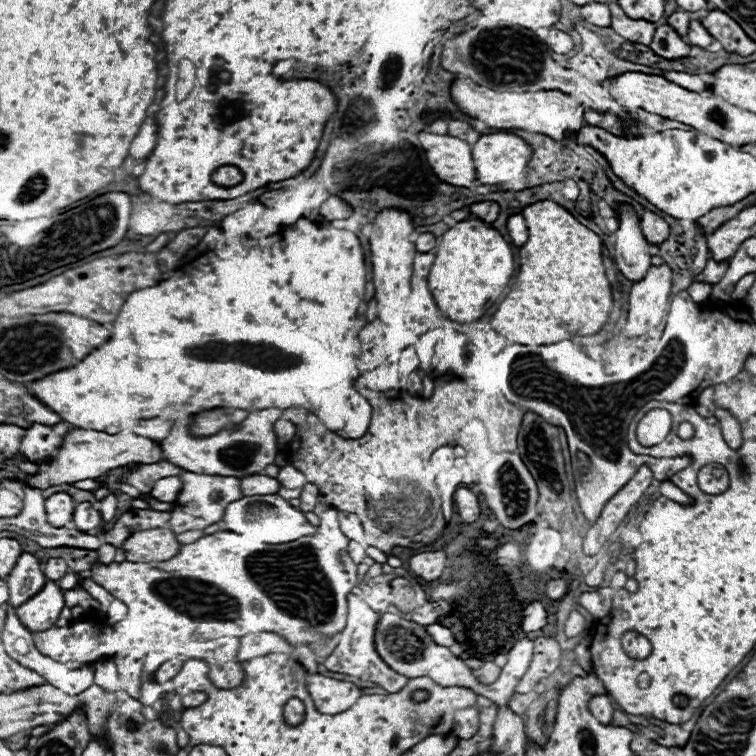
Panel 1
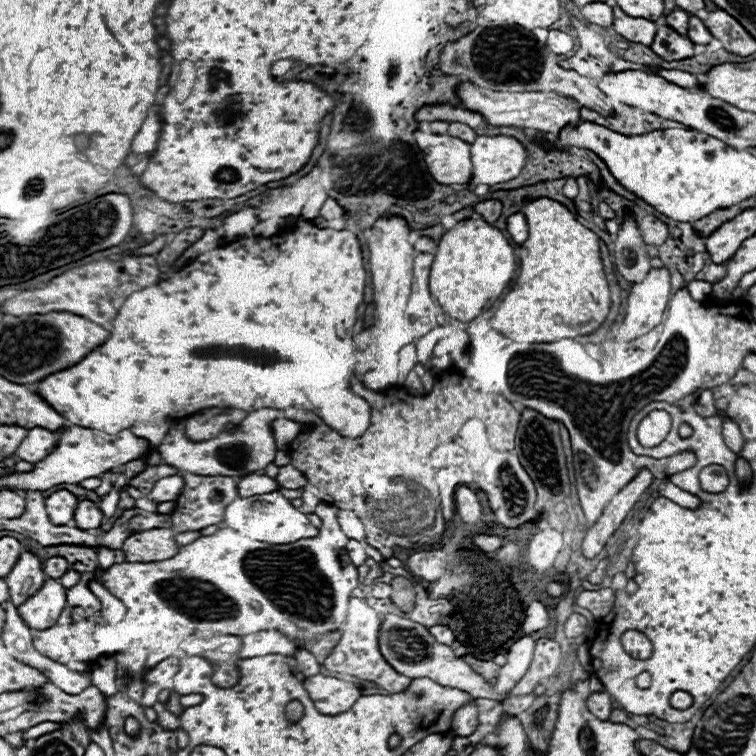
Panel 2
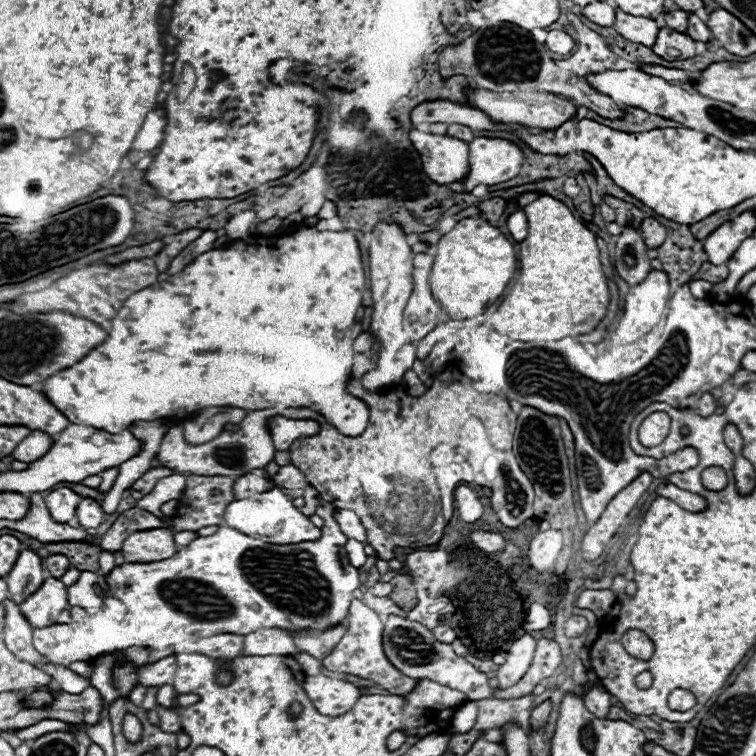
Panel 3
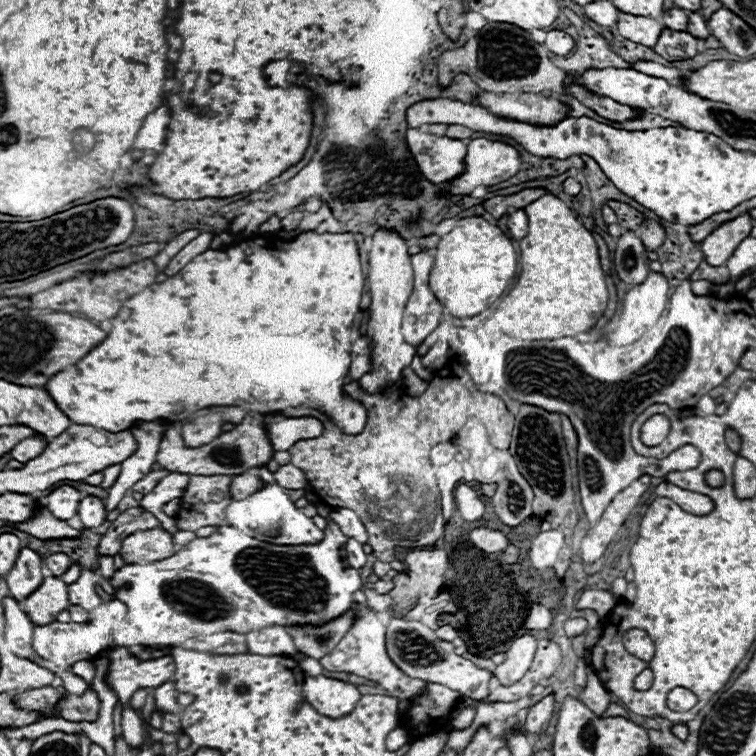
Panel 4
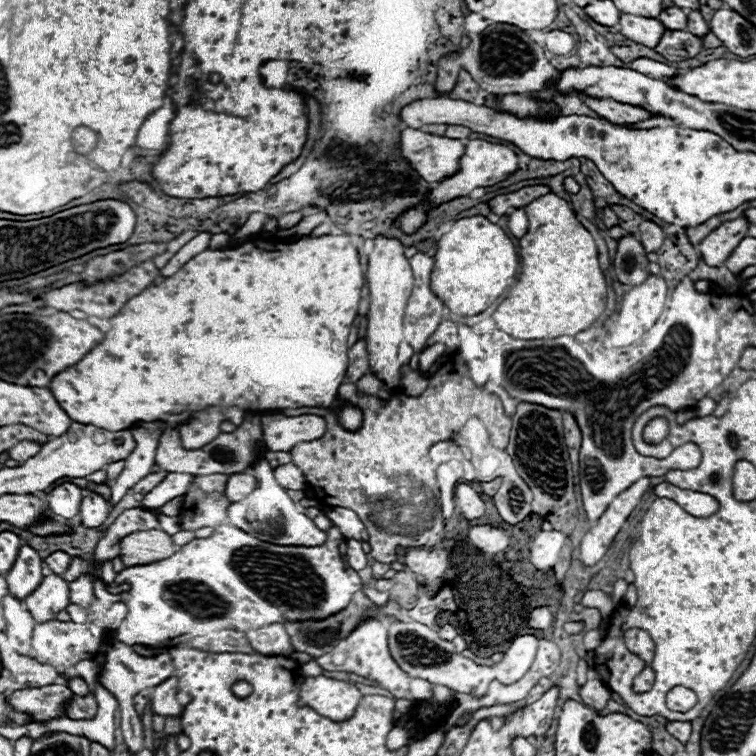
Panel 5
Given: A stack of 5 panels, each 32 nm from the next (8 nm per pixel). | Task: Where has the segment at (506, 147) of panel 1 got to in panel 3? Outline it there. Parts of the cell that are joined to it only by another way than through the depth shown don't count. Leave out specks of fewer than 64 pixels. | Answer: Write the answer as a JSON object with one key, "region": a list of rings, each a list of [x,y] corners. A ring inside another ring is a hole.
{"region":[[[474,138],[470,142],[468,176],[460,182],[460,192],[472,192],[478,184],[494,186],[518,176],[524,164],[522,150],[504,138]]]}

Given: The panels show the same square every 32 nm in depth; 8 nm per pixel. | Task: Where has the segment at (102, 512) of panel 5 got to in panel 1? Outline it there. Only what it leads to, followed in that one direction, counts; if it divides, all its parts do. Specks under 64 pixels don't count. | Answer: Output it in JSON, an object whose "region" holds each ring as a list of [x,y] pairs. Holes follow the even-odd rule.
{"region":[[[82,502],[82,504],[76,506],[72,520],[74,520],[74,524],[76,524],[78,530],[88,532],[88,530],[94,530],[94,528],[100,526],[102,514],[90,502]]]}

